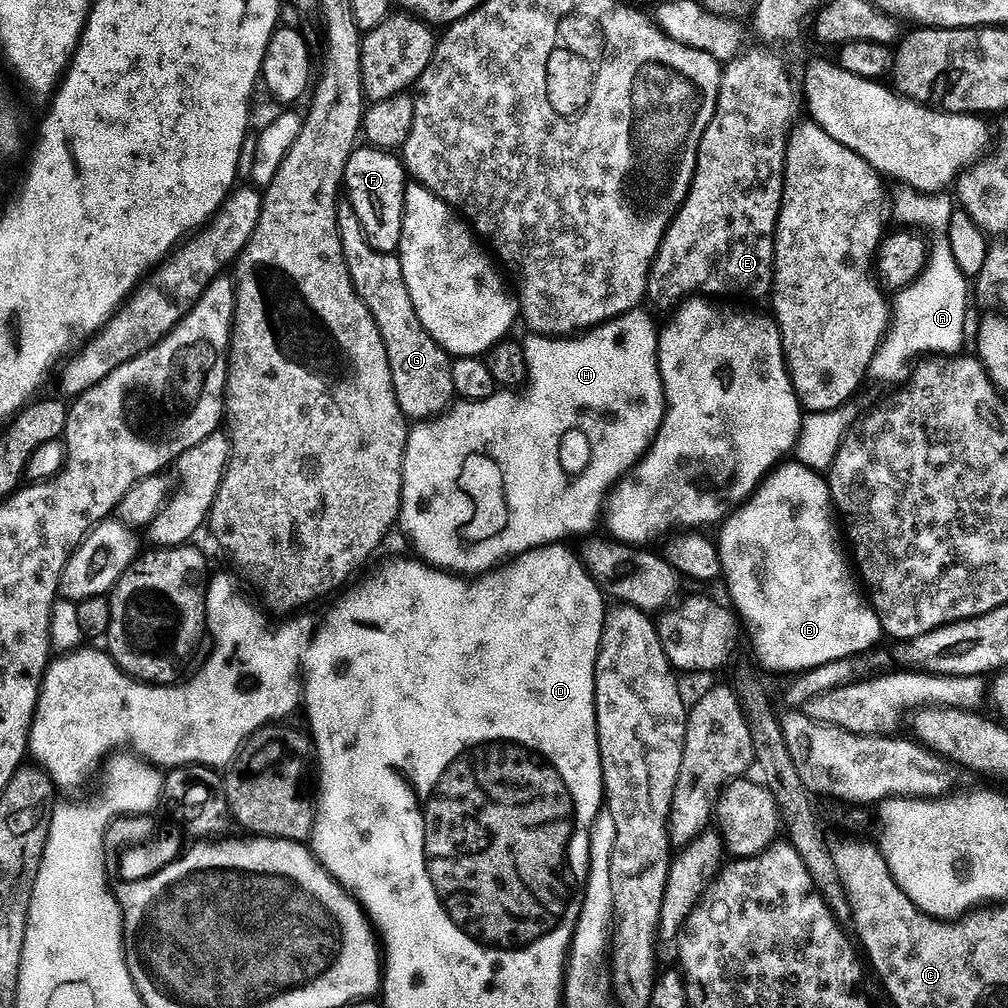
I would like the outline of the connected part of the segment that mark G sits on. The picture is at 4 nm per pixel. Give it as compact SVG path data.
M345 223L342 228L344 253L348 256L356 290L372 311L384 345L388 347L396 396L400 399L402 410L412 422L440 418L453 407L452 399L456 400L458 396L452 373L453 357L425 330L406 280L403 259L372 247L359 223L351 223Z

